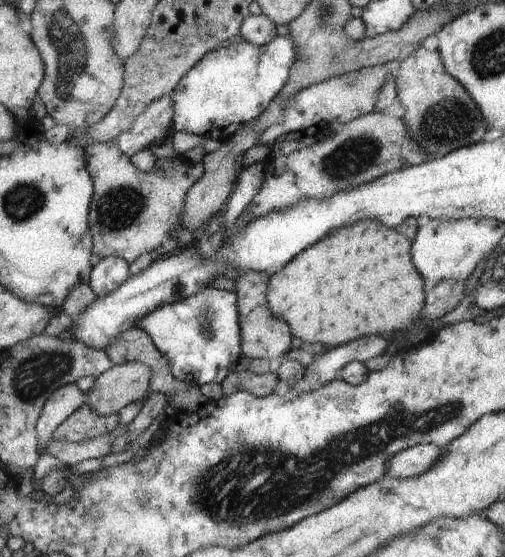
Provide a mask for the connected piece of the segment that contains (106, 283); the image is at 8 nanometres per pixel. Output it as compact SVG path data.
M109 256L91 269L88 284L94 294L102 298L121 287L130 275L129 264L124 259Z

